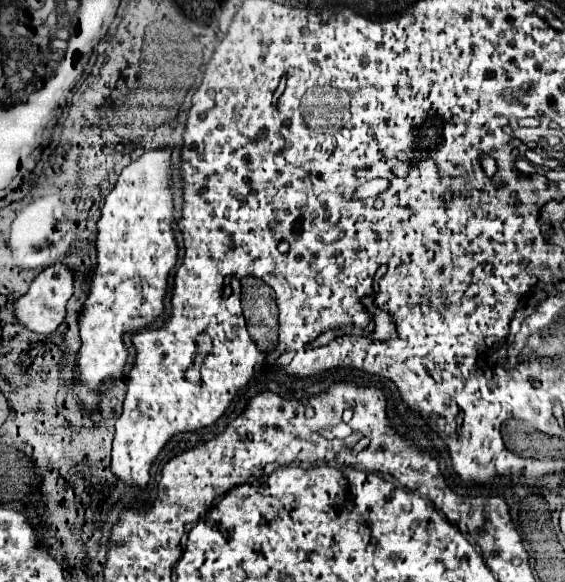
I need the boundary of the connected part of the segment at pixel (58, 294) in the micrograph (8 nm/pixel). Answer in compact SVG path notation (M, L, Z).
M54 263L50 267L46 267L30 285L28 293L22 295L16 301L16 317L18 321L28 327L34 333L42 333L48 335L52 331L56 331L56 327L64 321L66 317L66 303L72 295L74 289L74 269L68 267L66 263Z

